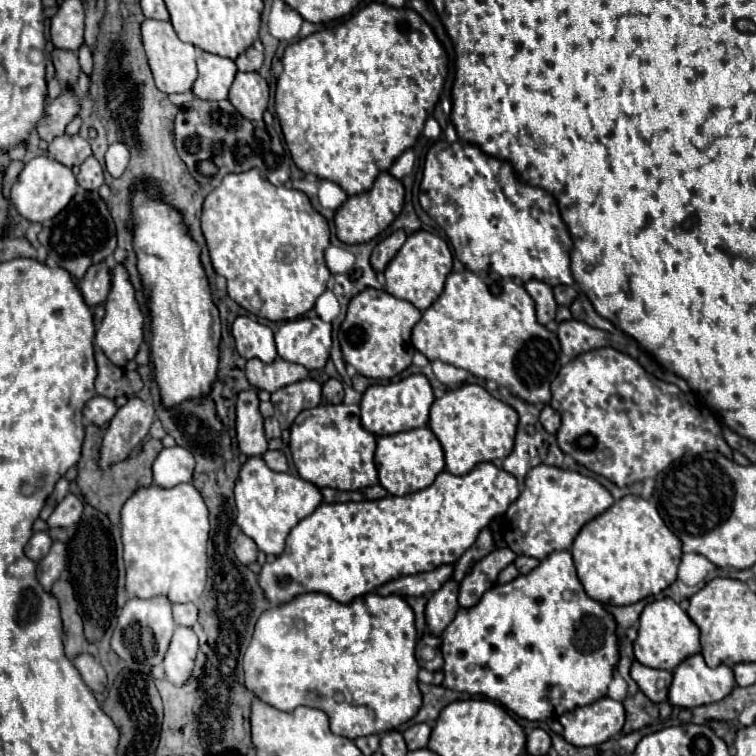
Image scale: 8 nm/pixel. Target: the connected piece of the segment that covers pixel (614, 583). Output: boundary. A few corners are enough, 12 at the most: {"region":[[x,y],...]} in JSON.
{"region":[[625,496],[571,546],[589,598],[627,606],[669,588],[681,540]]}

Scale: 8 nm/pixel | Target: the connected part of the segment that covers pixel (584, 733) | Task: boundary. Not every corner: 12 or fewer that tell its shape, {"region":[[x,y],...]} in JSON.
{"region":[[603,696],[559,716],[573,746],[597,746],[625,722],[621,702]]}

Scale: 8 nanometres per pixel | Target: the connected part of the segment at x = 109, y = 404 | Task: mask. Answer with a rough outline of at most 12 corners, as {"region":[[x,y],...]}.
{"region":[[95,396],[85,404],[83,416],[97,426],[117,412],[115,402]]}

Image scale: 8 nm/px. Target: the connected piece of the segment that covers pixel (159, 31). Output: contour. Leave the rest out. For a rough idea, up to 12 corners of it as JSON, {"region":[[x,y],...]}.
{"region":[[171,22],[141,24],[157,88],[189,92],[197,80],[195,46]]}

